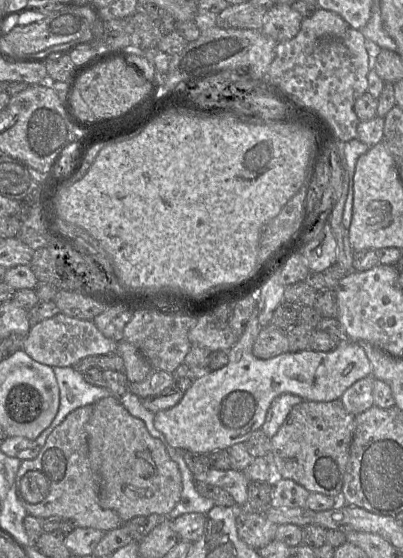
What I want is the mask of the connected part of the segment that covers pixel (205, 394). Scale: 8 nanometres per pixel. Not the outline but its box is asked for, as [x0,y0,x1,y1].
[154,308,372,454]

